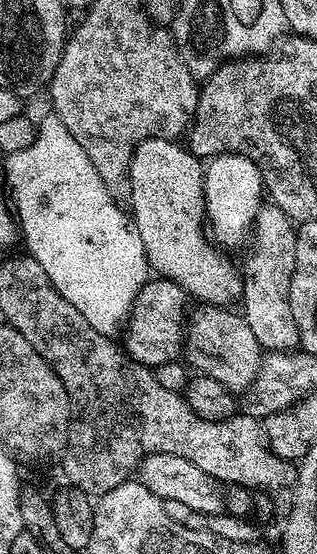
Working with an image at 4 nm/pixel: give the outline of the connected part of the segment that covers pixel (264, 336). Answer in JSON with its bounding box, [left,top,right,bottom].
[242,204,300,352]

